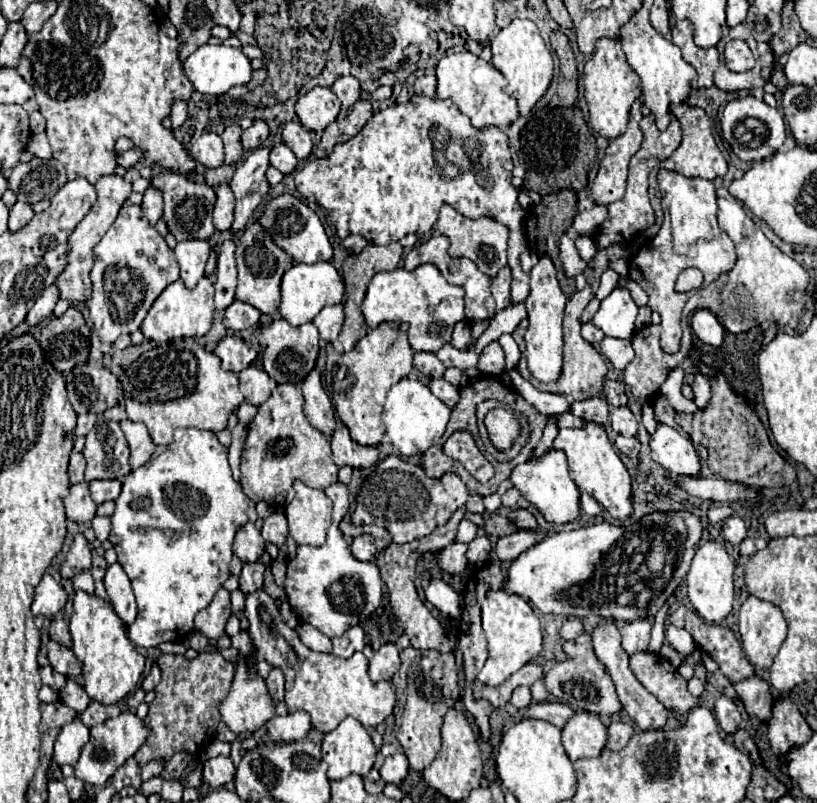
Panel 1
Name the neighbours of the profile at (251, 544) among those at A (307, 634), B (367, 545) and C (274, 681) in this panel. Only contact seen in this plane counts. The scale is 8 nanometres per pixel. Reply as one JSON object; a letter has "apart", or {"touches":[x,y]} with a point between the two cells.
{"A":"apart","B":"apart","C":"apart"}

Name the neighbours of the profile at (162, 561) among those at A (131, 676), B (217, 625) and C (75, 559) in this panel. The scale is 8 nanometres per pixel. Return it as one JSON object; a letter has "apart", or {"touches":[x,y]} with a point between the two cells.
{"A":{"touches":[129,637]},"B":{"touches":[204,607]},"C":"apart"}

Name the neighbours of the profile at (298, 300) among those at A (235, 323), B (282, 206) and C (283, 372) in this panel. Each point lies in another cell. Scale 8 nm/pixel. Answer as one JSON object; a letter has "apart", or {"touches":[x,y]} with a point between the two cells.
{"A":"apart","B":{"touches":[311,263]},"C":{"touches":[295,325]}}

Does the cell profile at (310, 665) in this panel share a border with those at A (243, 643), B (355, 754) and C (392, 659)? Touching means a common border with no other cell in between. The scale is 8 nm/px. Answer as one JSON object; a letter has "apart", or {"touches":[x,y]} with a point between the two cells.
{"A":{"touches":[251,641]},"B":{"touches":[343,719]},"C":{"touches":[379,680]}}

